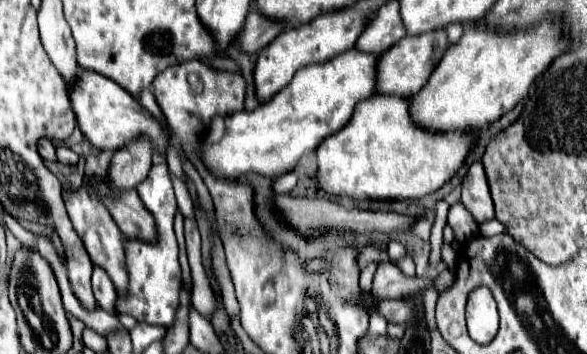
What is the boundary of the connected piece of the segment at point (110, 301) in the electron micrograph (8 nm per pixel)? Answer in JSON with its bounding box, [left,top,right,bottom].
[92,268,116,314]

